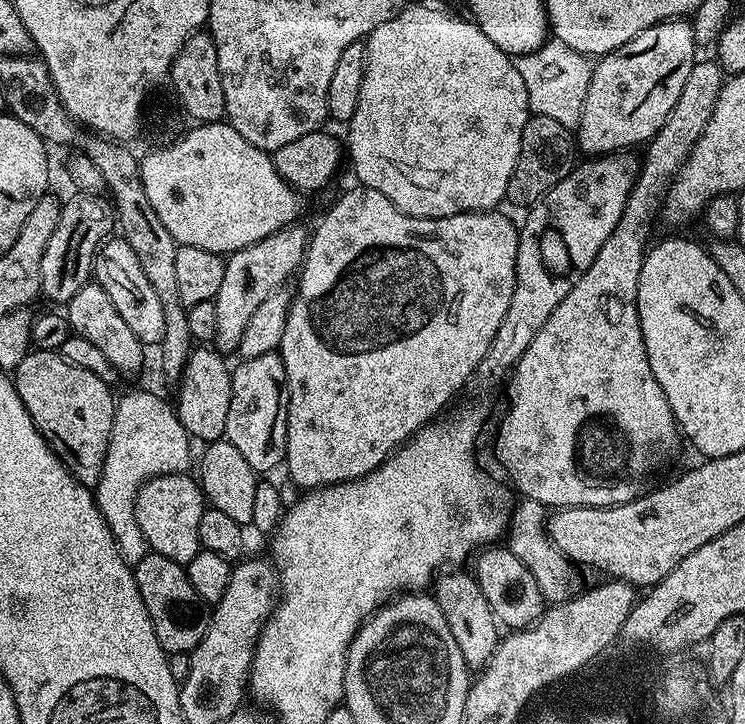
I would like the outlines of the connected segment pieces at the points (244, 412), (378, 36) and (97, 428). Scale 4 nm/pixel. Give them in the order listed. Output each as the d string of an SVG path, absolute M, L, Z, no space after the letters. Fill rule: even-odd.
M279 351L267 352L260 358L240 360L232 368L230 414L226 414L224 436L250 462L258 474L285 463L288 441L288 379Z
M412 2L397 16L390 18L390 22L382 22L382 26L378 26L378 30L374 30L366 38L365 74L362 78L361 93L358 94L357 109L354 110L353 118L346 124L348 129L346 156L350 164L352 160L352 168L360 179L357 181L363 187L378 190L378 194L386 194L386 198L390 198L395 208L411 216L437 220L463 212L499 209L500 200L502 204L508 194L510 174L514 174L514 162L518 162L522 130L530 115L526 82L522 82L522 74L518 74L516 60L498 46L494 46L494 42L490 42L490 38L482 34L482 30L475 22L464 20L448 12Z
M29 350L26 358L22 358L16 367L14 383L18 398L22 398L34 426L54 455L68 467L70 475L80 484L95 486L102 478L117 402L117 397L112 396L113 389L104 377L66 362L59 351Z

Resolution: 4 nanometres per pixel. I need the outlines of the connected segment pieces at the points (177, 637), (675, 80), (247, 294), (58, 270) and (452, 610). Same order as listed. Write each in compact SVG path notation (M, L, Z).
M149 551L148 555L142 558L142 562L135 564L134 571L142 602L146 602L146 610L154 626L154 634L158 634L158 642L164 647L164 651L169 654L190 654L206 634L210 608L198 594L198 590L190 586L187 567L162 554Z
M687 19L662 20L642 30L630 42L595 61L590 90L582 106L580 123L574 139L579 151L588 158L599 158L617 150L632 150L635 144L647 145L666 122L692 65L697 63L698 45Z
M300 222L289 224L288 227L262 238L262 242L254 242L242 250L231 253L225 259L222 286L218 286L218 294L215 299L216 309L218 310L218 330L216 331L214 344L221 353L235 353L239 349L242 342L242 330L246 330L250 318L258 310L258 305L261 302L266 302L266 298L270 298L270 294L274 294L278 289L285 287L289 283L287 281L288 275L292 271L293 275L301 267L304 253L308 251L308 241L310 239L309 229L304 229L302 225L303 223Z
M89 192L72 194L60 205L60 217L46 254L42 256L42 282L40 290L43 299L53 300L53 305L64 306L84 284L94 276L96 253L101 244L114 232L114 208L103 195L95 196Z
M464 570L441 571L434 580L434 595L442 614L446 614L450 634L454 634L458 650L462 650L462 658L468 663L469 669L479 670L494 654L497 644L502 639L502 632L498 627L496 615L490 610L490 602L486 602L486 594L482 594L475 575L471 571L460 571Z

